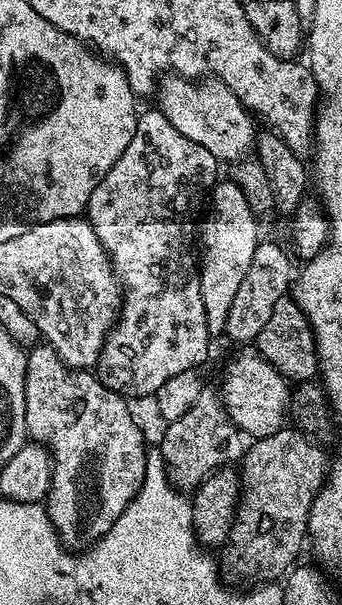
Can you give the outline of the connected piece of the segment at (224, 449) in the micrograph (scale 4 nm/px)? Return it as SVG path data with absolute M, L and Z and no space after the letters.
M202 390L196 405L192 405L184 417L166 423L164 429L160 448L162 462L166 464L171 483L183 493L193 492L213 471L237 464L248 446L248 437L228 417L217 390Z

